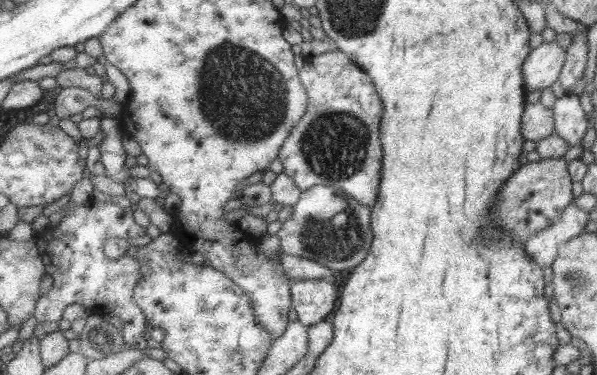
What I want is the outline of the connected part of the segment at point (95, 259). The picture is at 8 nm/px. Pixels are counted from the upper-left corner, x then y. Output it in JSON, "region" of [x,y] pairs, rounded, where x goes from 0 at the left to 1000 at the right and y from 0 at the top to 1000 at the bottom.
{"region":[[[157,525],[139,544],[121,544],[116,565],[104,584],[97,605],[80,611],[74,621],[65,621],[60,645],[65,653],[67,675],[75,688],[79,707],[79,728],[90,744],[90,763],[74,787],[62,813],[59,845],[70,869],[74,861],[90,861],[90,856],[104,856],[107,851],[107,829],[124,813],[134,808],[154,832],[166,832],[176,843],[193,837],[211,861],[208,888],[213,915],[223,920],[224,931],[241,933],[248,925],[248,904],[245,904],[245,883],[253,883],[250,848],[238,816],[228,803],[226,781],[231,757],[240,741],[238,709],[226,685],[208,677],[198,691],[184,691],[178,680],[178,648],[188,632],[201,632],[218,637],[218,632],[238,632],[248,627],[248,611],[241,600],[231,600],[224,584],[224,557],[204,552],[189,539],[171,539]]]}

